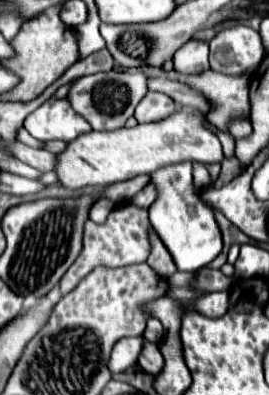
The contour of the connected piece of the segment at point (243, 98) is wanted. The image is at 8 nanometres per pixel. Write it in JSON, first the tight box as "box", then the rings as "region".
{"box":[169,70,251,131],"region":[[[173,70],[169,78],[181,80],[185,84],[197,84],[213,100],[213,110],[209,112],[209,122],[219,130],[228,131],[228,122],[233,119],[249,120],[251,102],[249,102],[249,78],[247,76],[225,76],[213,70],[201,72],[201,76],[177,76]]]}

